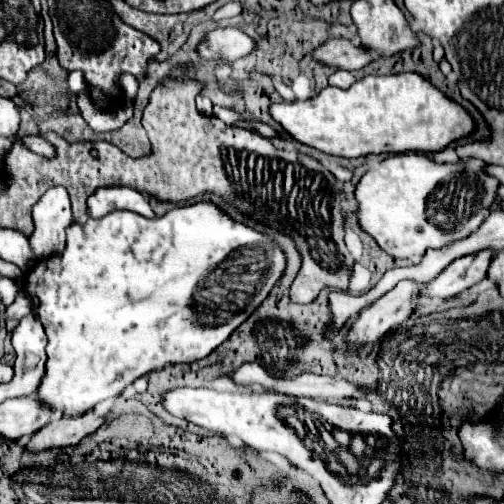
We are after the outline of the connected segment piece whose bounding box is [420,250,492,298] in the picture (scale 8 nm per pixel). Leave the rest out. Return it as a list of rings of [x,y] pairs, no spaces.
[[[482,250],[478,254],[462,256],[444,268],[436,280],[428,282],[420,290],[420,298],[452,298],[470,286],[486,278],[486,268],[490,264],[492,252]]]

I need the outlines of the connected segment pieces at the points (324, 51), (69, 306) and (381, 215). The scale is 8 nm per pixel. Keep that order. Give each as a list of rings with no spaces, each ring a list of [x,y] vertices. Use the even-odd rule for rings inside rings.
[[[334,38],[324,42],[312,52],[312,58],[320,66],[332,66],[338,70],[348,70],[348,72],[360,70],[372,60],[368,50],[364,50],[362,46],[354,46],[346,38]]]
[[[200,202],[184,208],[174,208],[166,212],[162,218],[142,218],[128,210],[118,210],[112,214],[106,214],[102,218],[88,218],[84,224],[70,226],[66,250],[62,254],[50,256],[40,260],[28,274],[24,274],[24,292],[30,294],[34,312],[42,320],[46,336],[48,336],[48,362],[46,362],[46,374],[42,378],[42,384],[38,386],[36,398],[40,404],[46,404],[46,408],[52,408],[54,412],[60,410],[62,416],[82,416],[94,408],[94,404],[118,396],[128,384],[132,384],[136,378],[160,370],[166,364],[178,364],[178,362],[194,362],[200,358],[206,358],[216,346],[220,346],[252,312],[262,304],[262,300],[268,296],[270,288],[278,282],[278,276],[284,268],[284,254],[282,250],[264,234],[238,224],[230,220],[226,214],[222,214],[214,204]]]
[[[412,152],[388,156],[356,184],[358,224],[386,254],[400,260],[422,258],[428,248],[444,248],[452,240],[466,238],[482,224],[482,210],[494,202],[494,196],[486,194],[498,186],[498,180],[486,176],[482,166],[484,162],[474,158],[458,164],[436,164]]]

